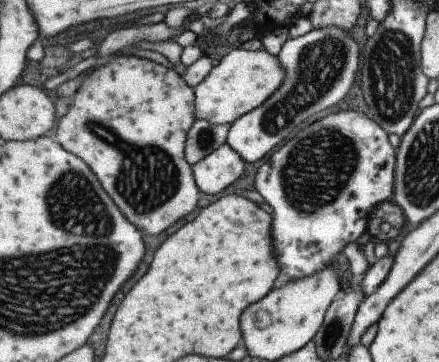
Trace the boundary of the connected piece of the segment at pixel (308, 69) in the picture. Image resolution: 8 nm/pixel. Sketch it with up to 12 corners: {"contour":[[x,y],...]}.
{"contour":[[312,29],[276,55],[283,82],[229,125],[225,143],[264,159],[348,93],[348,32]]}

